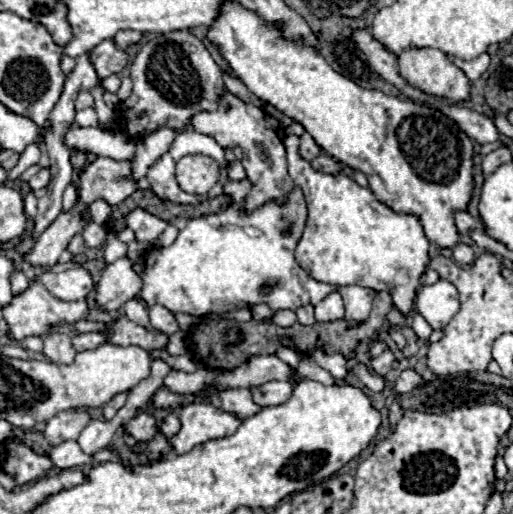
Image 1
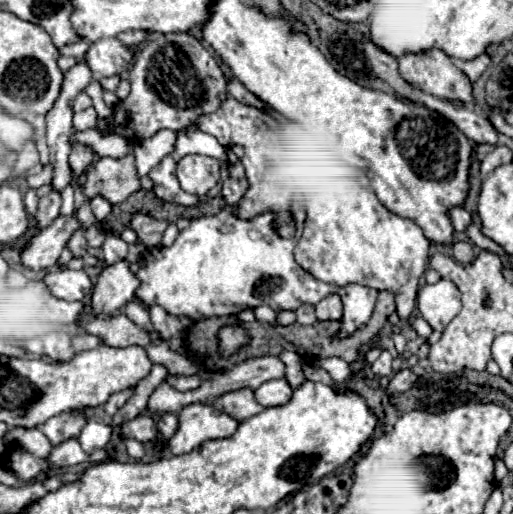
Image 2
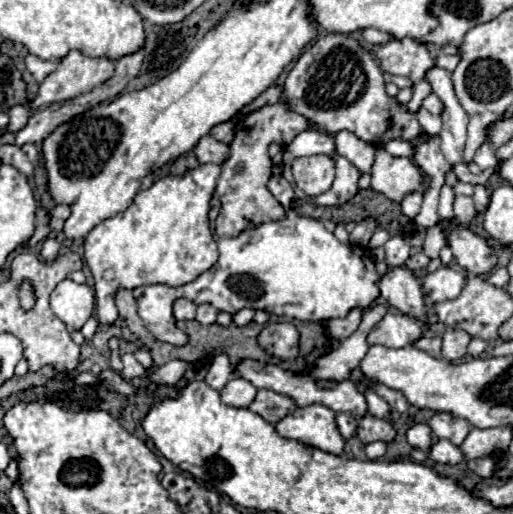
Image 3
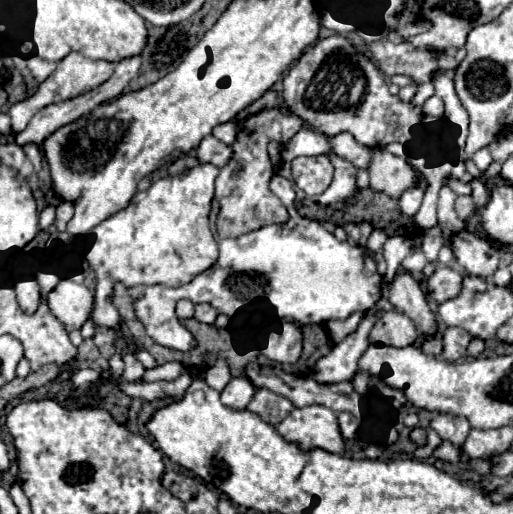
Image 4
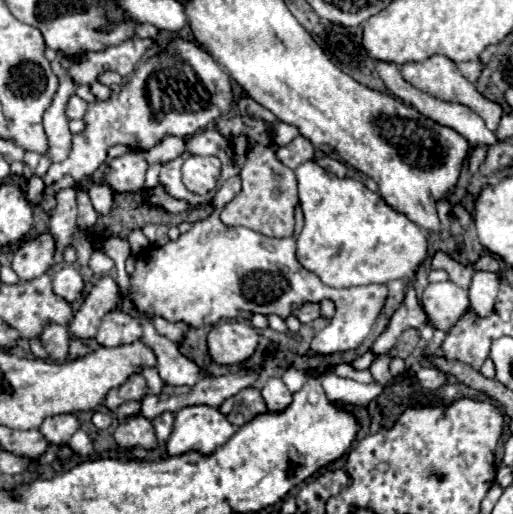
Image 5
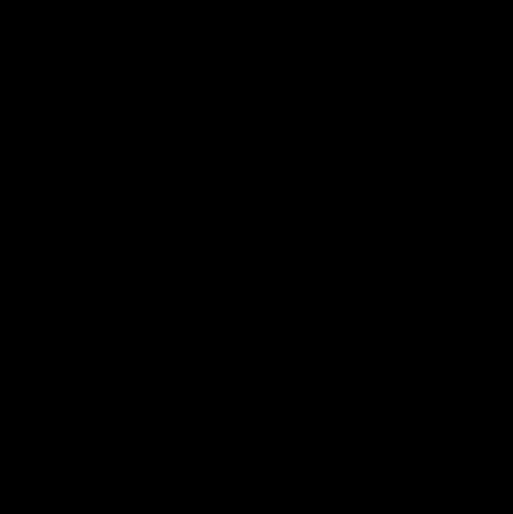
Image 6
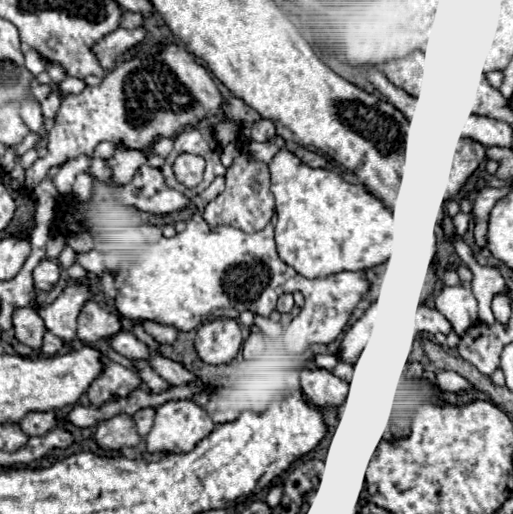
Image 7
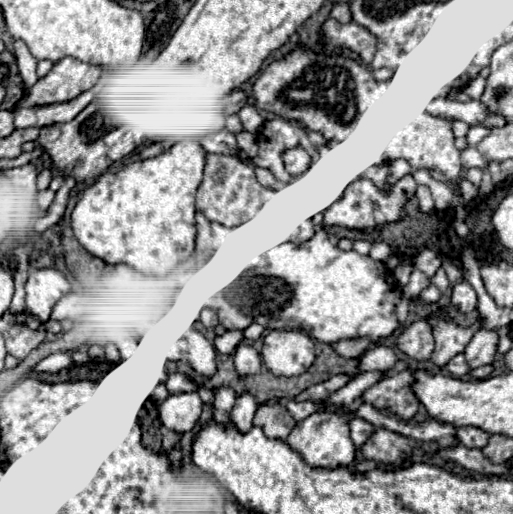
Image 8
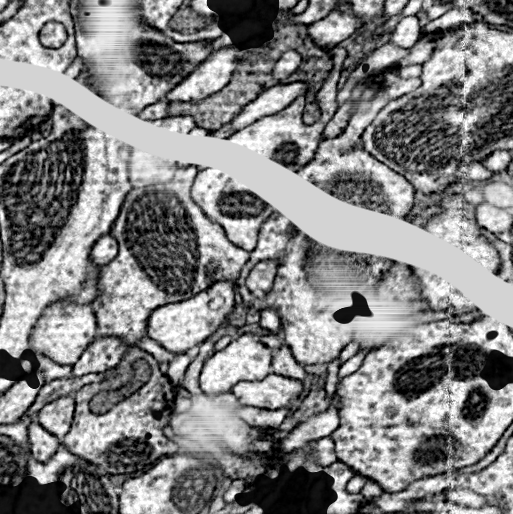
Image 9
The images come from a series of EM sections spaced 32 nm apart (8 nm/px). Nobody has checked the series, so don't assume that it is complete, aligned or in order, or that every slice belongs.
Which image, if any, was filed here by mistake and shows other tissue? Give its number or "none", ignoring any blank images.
9

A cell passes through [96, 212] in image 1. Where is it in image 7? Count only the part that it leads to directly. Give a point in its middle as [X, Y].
[83, 191]

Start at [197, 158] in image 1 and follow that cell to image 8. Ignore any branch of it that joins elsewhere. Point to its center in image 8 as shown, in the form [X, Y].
[295, 161]

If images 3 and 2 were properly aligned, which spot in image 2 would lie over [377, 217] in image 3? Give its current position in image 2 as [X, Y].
[135, 217]

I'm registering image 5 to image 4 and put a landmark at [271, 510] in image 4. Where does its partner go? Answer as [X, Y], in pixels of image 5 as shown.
[241, 510]

